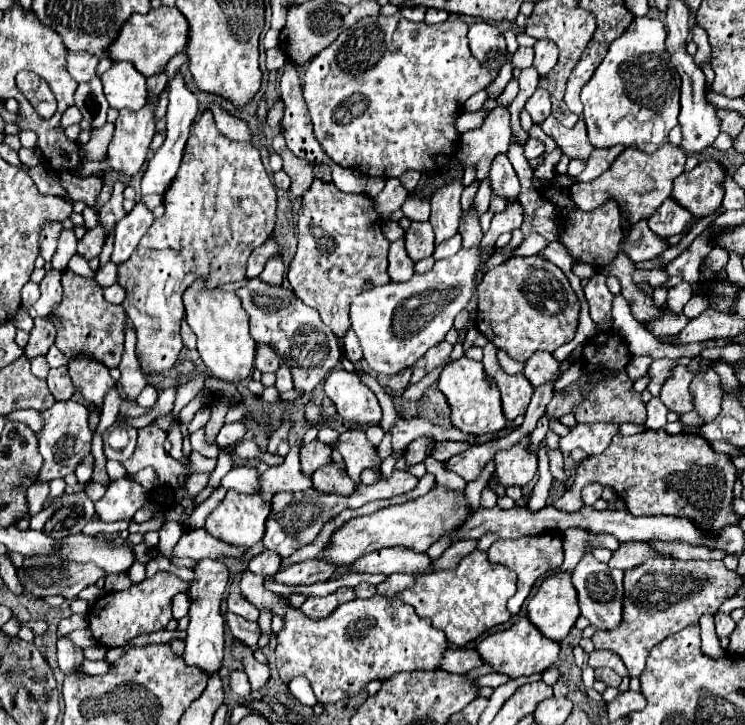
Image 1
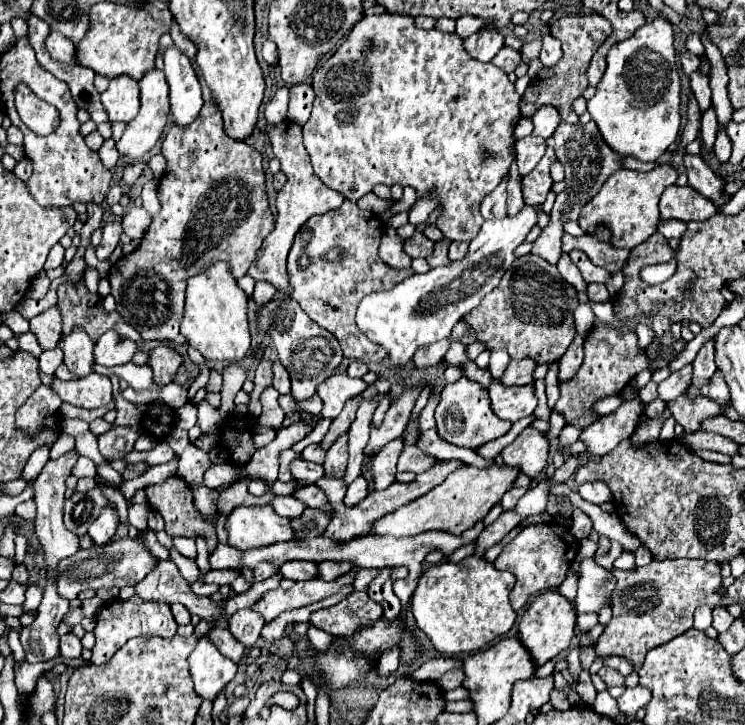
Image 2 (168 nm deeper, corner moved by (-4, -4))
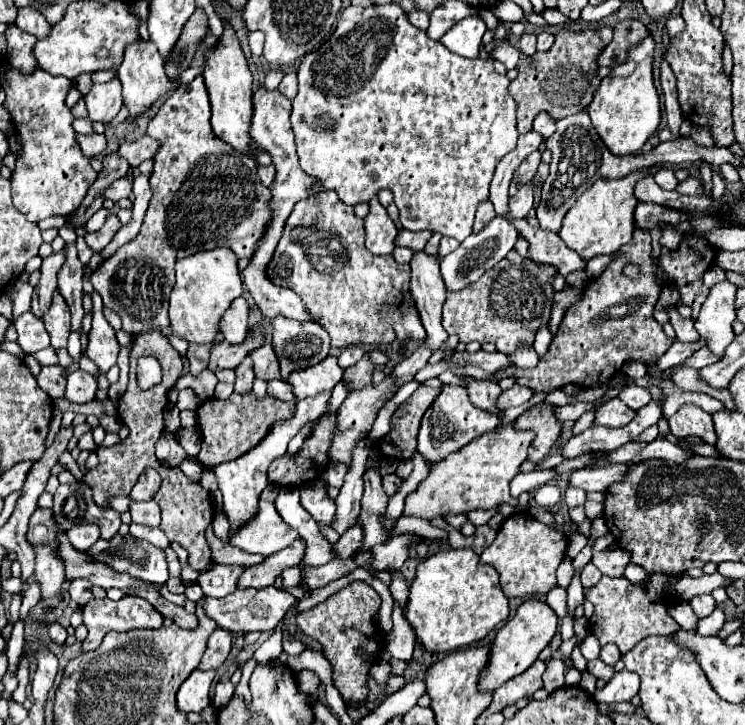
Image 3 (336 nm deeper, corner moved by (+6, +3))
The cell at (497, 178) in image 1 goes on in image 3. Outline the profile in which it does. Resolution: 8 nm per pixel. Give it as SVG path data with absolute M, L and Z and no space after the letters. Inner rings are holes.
M484 200L484 202L480 202L480 206L476 210L474 232L482 230L486 226L486 222L490 222L490 218L494 218L494 206L490 206L490 200Z

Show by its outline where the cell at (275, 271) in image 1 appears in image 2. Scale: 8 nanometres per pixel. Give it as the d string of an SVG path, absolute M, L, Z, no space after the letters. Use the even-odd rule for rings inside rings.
M262 281L262 283L256 283L256 289L254 289L254 293L252 293L252 299L254 299L258 305L262 305L262 303L270 301L270 299L274 297L274 293L276 293L276 289L272 289L272 285L268 285L266 281Z

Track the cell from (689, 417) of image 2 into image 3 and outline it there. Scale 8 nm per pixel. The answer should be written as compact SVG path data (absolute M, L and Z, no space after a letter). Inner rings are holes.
M684 404L680 410L668 420L674 436L700 436L706 444L716 444L712 416L704 412L696 404Z

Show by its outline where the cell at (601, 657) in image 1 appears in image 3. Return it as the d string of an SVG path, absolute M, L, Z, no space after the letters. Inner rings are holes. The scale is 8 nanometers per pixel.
M606 644L606 646L602 646L602 652L600 652L600 658L606 662L606 664L610 664L610 666L614 666L620 658L622 658L622 654L620 654L620 650L618 650L618 646L614 646L614 644Z

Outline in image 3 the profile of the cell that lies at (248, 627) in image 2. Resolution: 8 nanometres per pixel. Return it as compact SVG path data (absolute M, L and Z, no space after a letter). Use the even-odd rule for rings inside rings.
M216 626L214 634L210 634L210 638L208 638L208 646L206 646L206 652L202 656L200 668L202 670L218 668L226 660L230 650L232 650L232 634L230 634L230 630L222 630L220 626Z

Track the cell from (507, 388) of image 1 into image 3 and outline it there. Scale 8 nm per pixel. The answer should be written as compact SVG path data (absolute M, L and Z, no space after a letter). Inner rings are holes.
M514 384L512 388L504 390L504 392L498 396L498 400L496 400L496 406L498 406L500 410L512 408L512 406L522 406L522 404L526 404L526 402L532 398L532 394L534 394L534 392L532 392L530 388Z

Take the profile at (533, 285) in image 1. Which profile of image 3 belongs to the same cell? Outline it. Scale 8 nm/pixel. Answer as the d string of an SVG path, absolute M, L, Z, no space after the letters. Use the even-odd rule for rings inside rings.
M510 250L508 256L502 260L502 266L498 264L496 268L490 268L478 282L466 286L460 292L448 292L448 298L444 302L444 310L442 310L442 326L448 334L458 334L460 342L468 344L468 342L492 342L496 344L498 352L504 354L514 354L518 348L532 348L536 332L540 330L540 326L550 322L550 314L552 314L552 300L554 300L554 278L556 278L556 270L554 266L542 266L538 262L532 262L530 258L522 258L516 250ZM504 262L508 262L508 266L514 268L514 272L510 274L510 278L502 278L502 268Z

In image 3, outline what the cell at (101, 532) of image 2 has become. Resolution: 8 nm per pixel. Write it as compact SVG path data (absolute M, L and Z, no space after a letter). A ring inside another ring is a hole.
M86 524L86 526L74 526L66 532L70 544L76 550L88 550L98 538L100 538L100 530L94 524Z

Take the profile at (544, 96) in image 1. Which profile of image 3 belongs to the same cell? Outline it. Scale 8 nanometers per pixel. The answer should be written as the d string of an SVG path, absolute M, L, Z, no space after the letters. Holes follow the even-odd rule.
M542 112L542 114L538 114L538 116L534 118L532 130L536 130L538 134L542 134L544 138L548 138L548 136L554 134L554 130L556 130L556 122L554 122L554 118L552 118L550 114Z

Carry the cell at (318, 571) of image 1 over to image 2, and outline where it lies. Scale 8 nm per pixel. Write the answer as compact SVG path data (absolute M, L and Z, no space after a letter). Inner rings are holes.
M322 561L318 563L318 571L320 571L320 579L326 581L334 581L342 575L348 573L348 569L352 569L352 561Z

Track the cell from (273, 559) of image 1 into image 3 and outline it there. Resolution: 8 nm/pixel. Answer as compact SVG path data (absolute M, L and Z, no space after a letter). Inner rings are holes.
M218 564L216 568L202 572L198 578L198 584L202 586L206 596L224 598L238 588L238 578L242 576L242 570L246 570L246 566Z

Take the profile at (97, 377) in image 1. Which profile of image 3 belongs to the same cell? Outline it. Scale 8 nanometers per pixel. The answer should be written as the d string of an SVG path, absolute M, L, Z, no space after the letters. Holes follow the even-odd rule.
M56 292L52 298L52 306L50 310L44 314L44 324L46 330L50 334L50 344L54 350L66 348L68 336L70 336L70 310L66 306L66 302L62 300L62 296Z

